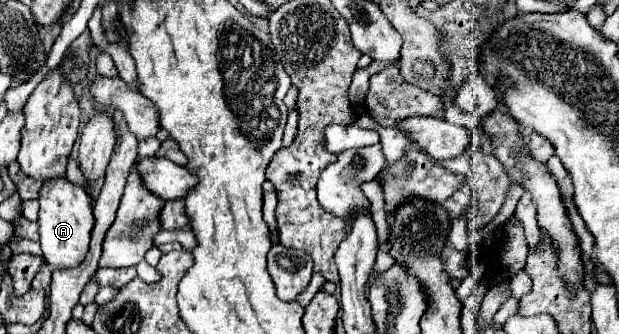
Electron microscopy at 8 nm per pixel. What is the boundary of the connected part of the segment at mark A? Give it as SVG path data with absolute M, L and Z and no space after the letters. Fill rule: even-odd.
M51 178L43 184L39 194L39 236L41 236L41 248L43 256L47 256L47 262L53 268L73 268L79 264L79 260L85 258L89 248L89 236L93 228L93 210L91 202L87 198L87 192L75 184L71 184L67 178Z

